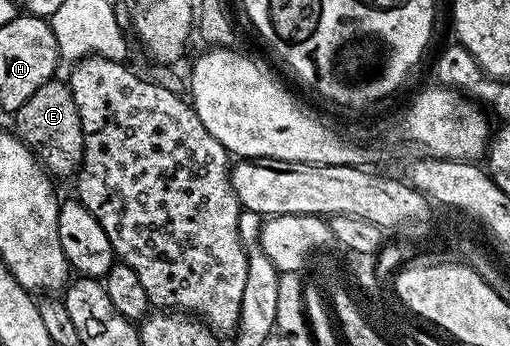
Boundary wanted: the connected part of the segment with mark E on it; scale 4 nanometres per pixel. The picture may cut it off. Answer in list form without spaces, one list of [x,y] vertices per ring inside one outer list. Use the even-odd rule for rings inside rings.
[[[55,77],[47,79],[46,83],[36,89],[36,93],[32,93],[32,97],[28,97],[28,101],[24,101],[16,113],[16,119],[17,134],[36,148],[51,176],[73,176],[79,170],[82,161],[82,126],[69,82]]]

